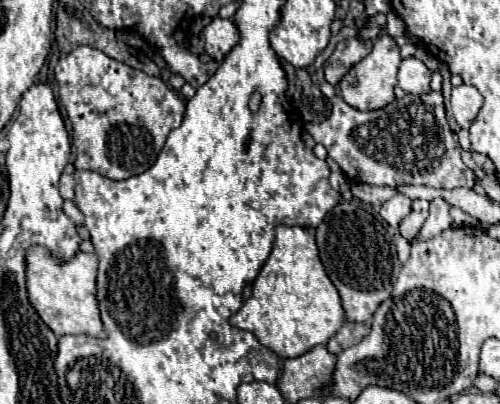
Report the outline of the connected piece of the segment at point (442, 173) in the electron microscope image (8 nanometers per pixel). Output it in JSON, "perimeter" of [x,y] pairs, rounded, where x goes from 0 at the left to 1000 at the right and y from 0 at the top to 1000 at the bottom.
{"perimeter":[[[856,228],[848,238],[812,233],[772,267],[740,277],[696,262],[680,238],[660,243],[660,252],[664,282],[640,307],[616,302],[608,317],[656,371],[656,386],[676,401],[700,446],[780,465],[800,455],[844,455],[888,470],[948,460],[952,436],[920,396],[924,366],[892,302],[880,228]]]}

